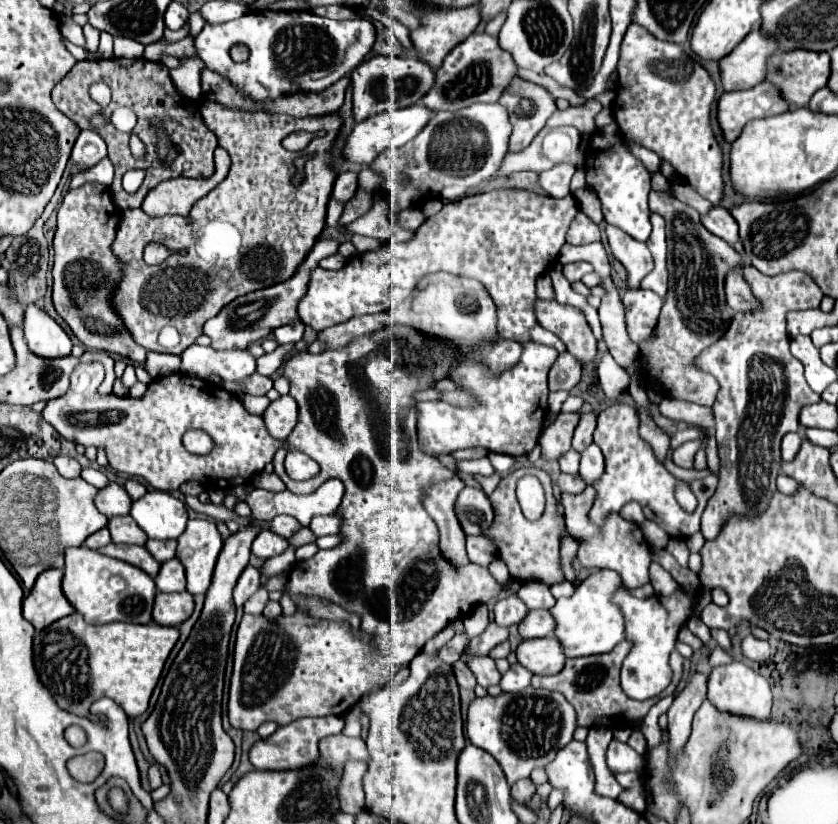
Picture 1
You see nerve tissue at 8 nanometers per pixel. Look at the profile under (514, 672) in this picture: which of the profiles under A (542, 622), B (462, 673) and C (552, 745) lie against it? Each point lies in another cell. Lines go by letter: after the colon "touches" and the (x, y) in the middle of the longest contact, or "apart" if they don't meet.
A: apart
B: apart
C: touches (517, 691)

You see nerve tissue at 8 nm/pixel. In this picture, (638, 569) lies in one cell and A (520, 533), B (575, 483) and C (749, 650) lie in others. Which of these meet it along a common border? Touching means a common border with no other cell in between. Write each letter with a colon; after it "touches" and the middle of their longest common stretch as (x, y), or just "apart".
A: touches (565, 524)
B: touches (573, 493)
C: apart

